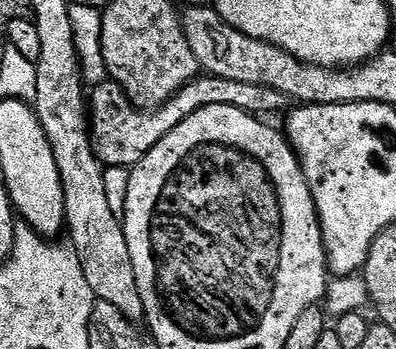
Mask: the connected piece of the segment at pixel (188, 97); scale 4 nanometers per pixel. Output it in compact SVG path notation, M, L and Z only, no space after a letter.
M200 75L177 95L173 95L173 99L169 99L148 115L136 109L118 85L104 83L94 86L89 93L89 133L99 164L126 170L138 165L142 157L153 151L153 147L157 147L157 143L161 143L161 139L169 135L169 131L189 119L189 115L205 107L237 107L237 111L245 111L263 119L268 116L266 113L279 113L283 108L286 110L288 105L288 98L267 87L253 87L251 83L233 83L233 79Z

